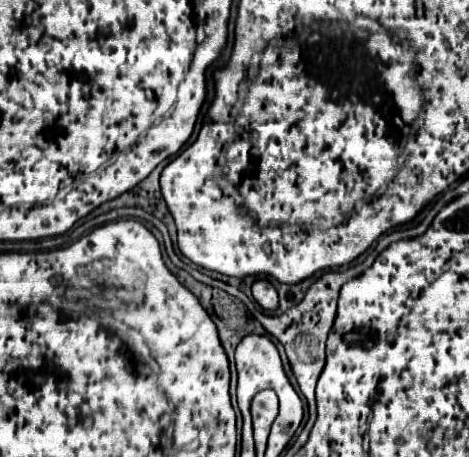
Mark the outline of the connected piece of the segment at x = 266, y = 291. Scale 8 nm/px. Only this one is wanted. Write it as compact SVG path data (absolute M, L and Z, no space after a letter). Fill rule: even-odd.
M257 279L251 287L255 301L263 307L263 309L275 309L277 307L277 291L275 287L267 281L267 279Z

